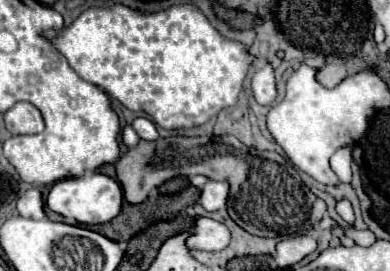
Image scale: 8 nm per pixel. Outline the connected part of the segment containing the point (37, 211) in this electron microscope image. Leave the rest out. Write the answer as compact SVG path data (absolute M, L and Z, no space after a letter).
M31 187L29 191L25 191L25 193L19 197L19 201L17 201L17 211L19 211L21 217L45 219L41 189L39 189L39 187Z

